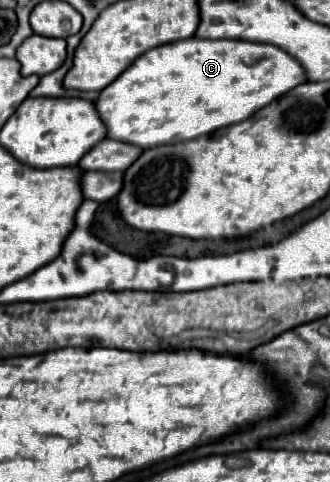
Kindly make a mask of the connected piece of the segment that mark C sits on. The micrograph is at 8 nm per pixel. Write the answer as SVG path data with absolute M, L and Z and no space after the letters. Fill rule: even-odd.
M183 39L167 45L159 45L143 53L129 69L125 69L111 85L107 85L99 99L97 111L107 125L107 137L133 143L141 149L149 149L165 143L189 141L221 127L249 119L271 101L279 99L293 87L305 83L305 69L281 47L269 43L237 41L237 39Z

